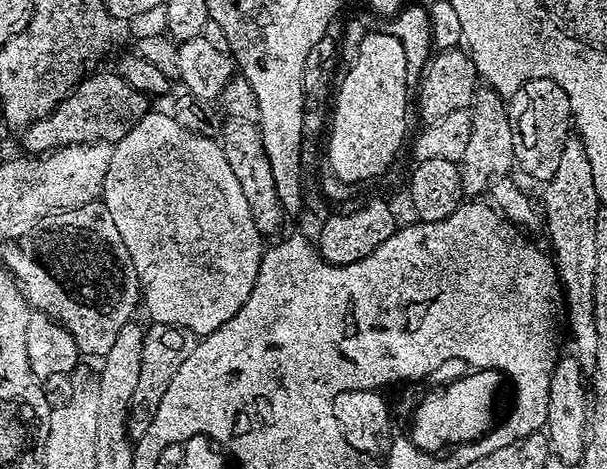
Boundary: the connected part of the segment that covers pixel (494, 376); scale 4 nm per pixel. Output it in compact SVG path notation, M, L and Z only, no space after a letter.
M478 368L468 372L467 376L461 377L441 389L429 392L417 405L411 419L410 442L418 449L433 453L437 448L451 445L465 445L474 442L481 436L486 435L491 427L494 426L495 413L501 403L501 399L509 393L509 383L506 375L495 368Z

